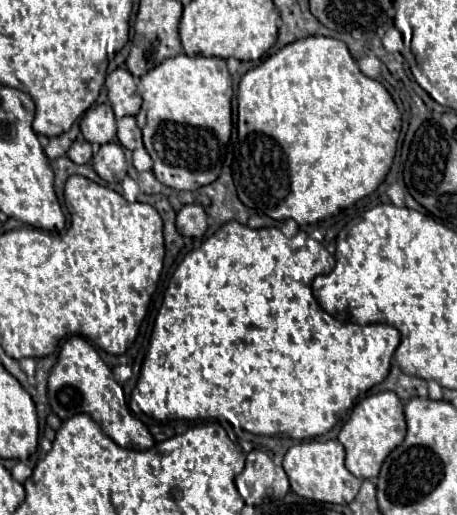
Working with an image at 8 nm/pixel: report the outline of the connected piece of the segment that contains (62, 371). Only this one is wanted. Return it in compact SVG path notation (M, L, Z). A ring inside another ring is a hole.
M69 336L61 346L57 364L49 374L49 404L53 412L61 420L81 412L89 414L101 426L103 434L107 434L119 446L131 450L149 450L155 446L151 432L139 418L129 412L129 408L123 404L123 396L117 394L117 388L121 386L115 382L111 368L101 360L95 348L81 336Z

